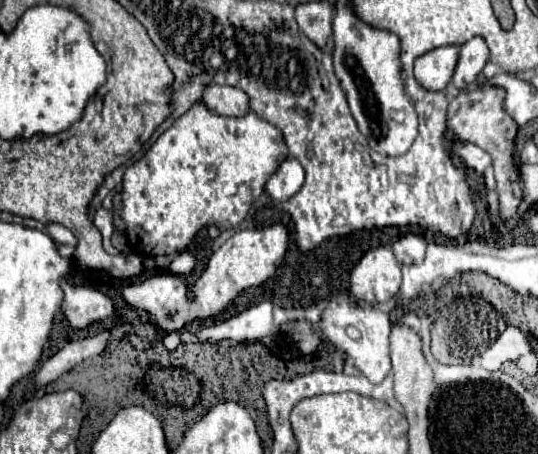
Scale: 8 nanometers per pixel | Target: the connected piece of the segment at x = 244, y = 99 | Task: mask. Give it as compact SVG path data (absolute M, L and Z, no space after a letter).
M208 86L202 102L222 116L246 116L246 112L250 112L250 98L246 92L234 86Z

